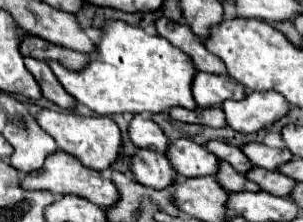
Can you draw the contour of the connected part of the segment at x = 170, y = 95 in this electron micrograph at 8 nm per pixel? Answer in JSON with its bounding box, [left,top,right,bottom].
[47,19,195,115]

